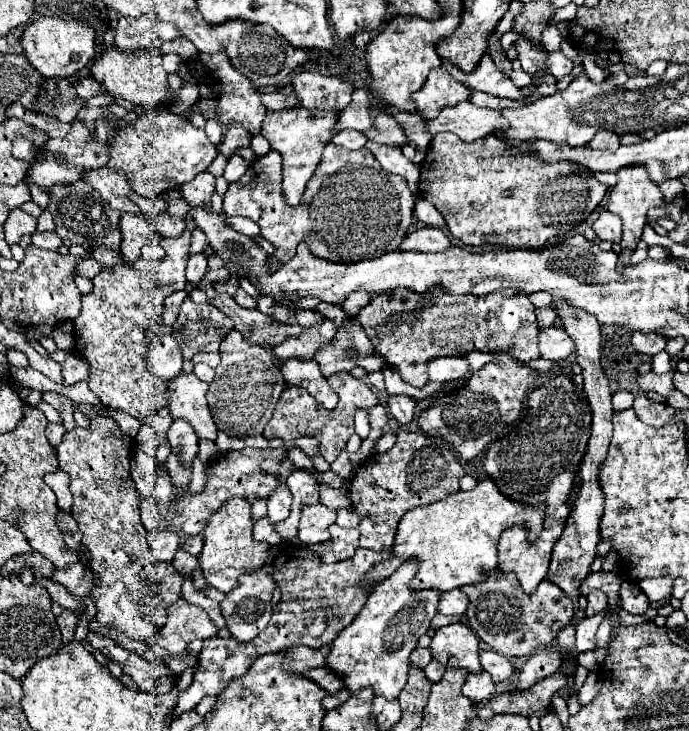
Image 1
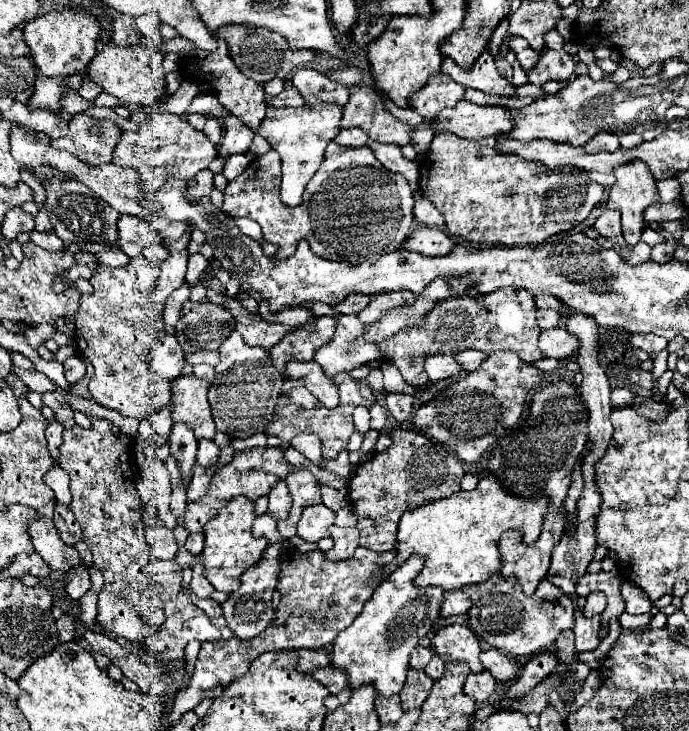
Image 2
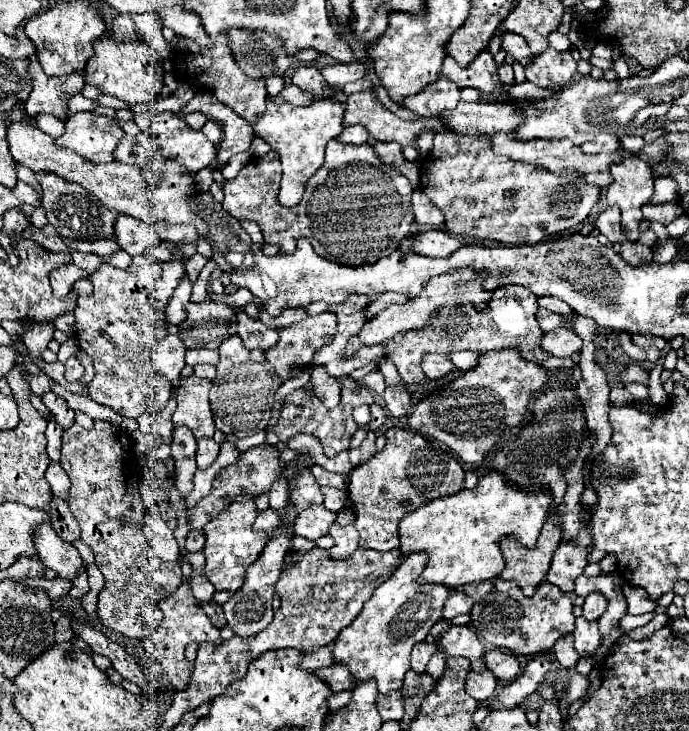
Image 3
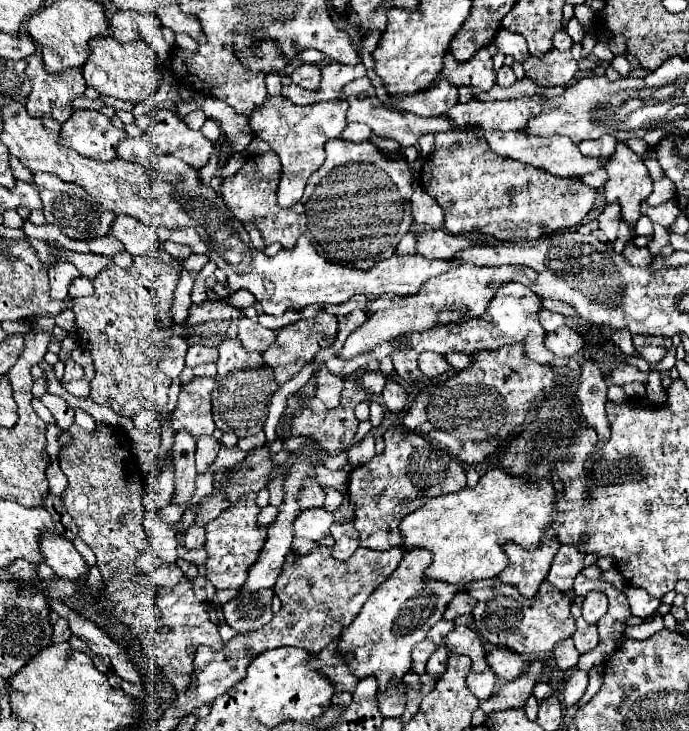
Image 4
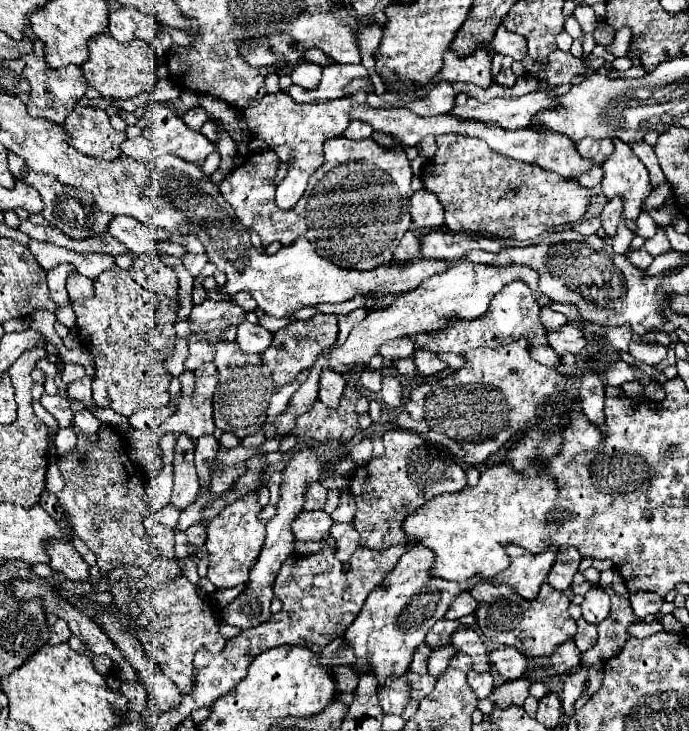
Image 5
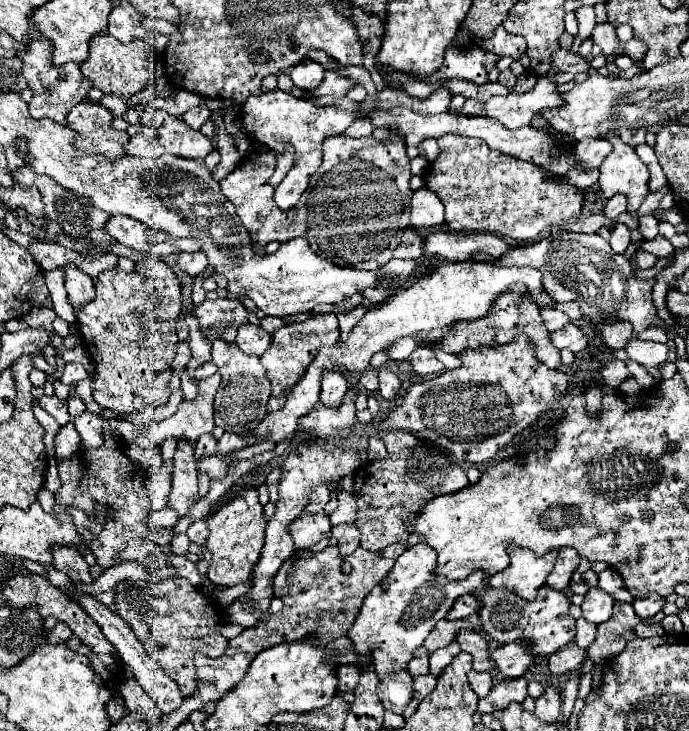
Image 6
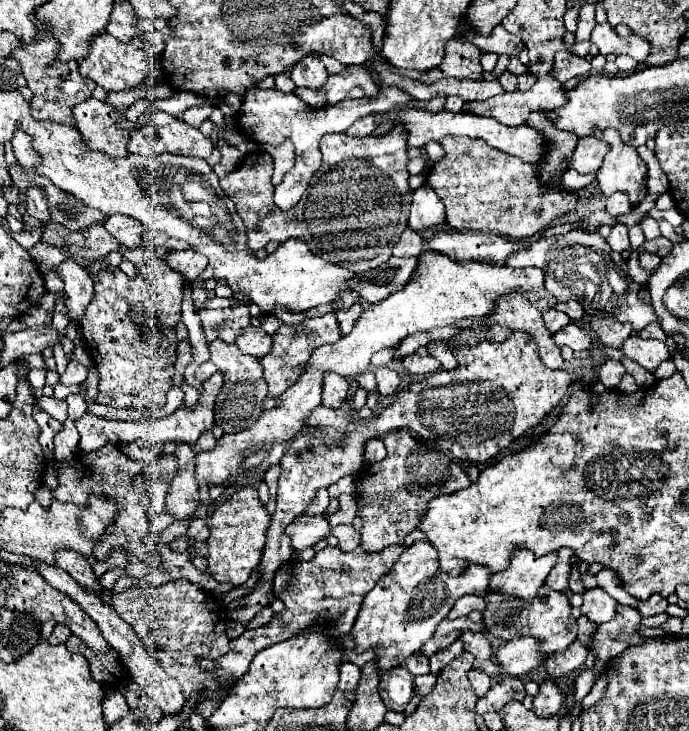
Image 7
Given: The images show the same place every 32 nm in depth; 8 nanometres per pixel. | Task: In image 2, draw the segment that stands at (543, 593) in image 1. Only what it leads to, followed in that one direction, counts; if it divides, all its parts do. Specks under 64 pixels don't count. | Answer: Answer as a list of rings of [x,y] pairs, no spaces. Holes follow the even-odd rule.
[[[500,574],[480,584],[468,584],[462,590],[472,598],[472,608],[468,612],[470,628],[492,648],[508,656],[532,656],[544,652],[544,648],[552,648],[560,632],[574,628],[572,598],[548,580],[544,580],[532,596],[524,596],[516,580],[504,580]]]

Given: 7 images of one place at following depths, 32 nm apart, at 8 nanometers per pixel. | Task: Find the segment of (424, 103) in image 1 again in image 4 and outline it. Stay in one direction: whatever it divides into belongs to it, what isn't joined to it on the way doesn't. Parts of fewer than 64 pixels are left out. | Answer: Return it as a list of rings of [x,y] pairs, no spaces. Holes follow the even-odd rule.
[[[438,80],[420,96],[418,94],[408,94],[400,98],[390,96],[390,106],[410,110],[420,116],[442,116],[456,102],[458,102],[458,88],[454,84],[448,84],[446,80]]]

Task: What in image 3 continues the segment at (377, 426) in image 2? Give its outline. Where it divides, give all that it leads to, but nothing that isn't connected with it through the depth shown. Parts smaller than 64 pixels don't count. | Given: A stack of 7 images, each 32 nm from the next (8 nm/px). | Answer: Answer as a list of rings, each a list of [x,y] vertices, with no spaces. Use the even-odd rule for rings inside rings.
[[[370,404],[370,412],[372,412],[372,420],[370,420],[370,428],[372,430],[378,430],[382,424],[384,424],[384,420],[386,420],[386,410],[380,406],[380,404]]]

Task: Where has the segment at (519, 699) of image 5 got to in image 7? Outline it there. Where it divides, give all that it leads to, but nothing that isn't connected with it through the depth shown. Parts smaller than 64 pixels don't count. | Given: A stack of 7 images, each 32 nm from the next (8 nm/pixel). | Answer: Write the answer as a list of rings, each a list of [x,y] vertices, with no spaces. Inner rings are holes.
[[[502,678],[498,680],[490,692],[486,696],[482,696],[478,700],[478,714],[486,714],[486,712],[492,712],[492,710],[500,710],[510,700],[522,700],[526,696],[526,690],[524,690],[524,680],[520,678]]]

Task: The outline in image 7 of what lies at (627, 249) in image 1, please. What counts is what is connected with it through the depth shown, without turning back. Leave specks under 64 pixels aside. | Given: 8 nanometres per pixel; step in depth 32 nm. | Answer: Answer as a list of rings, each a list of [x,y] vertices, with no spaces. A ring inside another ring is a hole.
[[[594,128],[594,138],[608,142],[610,152],[604,156],[604,162],[600,170],[596,172],[596,180],[600,190],[608,196],[614,192],[626,192],[632,200],[632,204],[638,204],[644,196],[646,190],[644,186],[644,176],[646,176],[646,164],[638,156],[634,146],[626,146],[620,140],[620,134],[614,132],[602,132]]]

